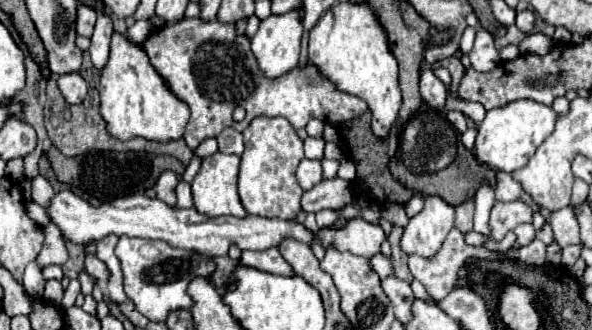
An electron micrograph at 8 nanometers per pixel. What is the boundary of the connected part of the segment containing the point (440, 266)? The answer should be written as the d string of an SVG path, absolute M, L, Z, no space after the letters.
M452 228L448 238L444 240L440 252L434 258L426 260L426 258L420 258L420 256L412 254L410 260L408 260L408 266L410 266L412 276L426 286L428 294L434 300L442 300L454 288L454 280L456 280L456 274L458 274L460 266L472 256L500 260L498 254L494 254L494 252L490 252L486 248L468 246L464 242L462 232Z

